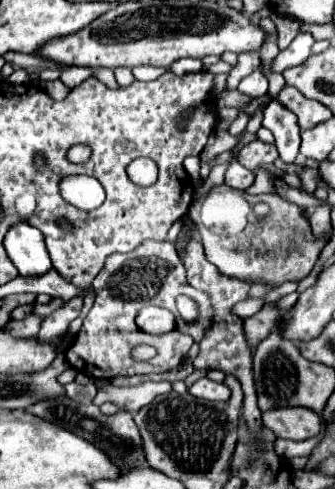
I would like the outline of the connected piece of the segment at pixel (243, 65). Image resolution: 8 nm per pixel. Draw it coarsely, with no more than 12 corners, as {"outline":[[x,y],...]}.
{"outline":[[256,52],[240,54],[228,74],[228,88],[236,88],[260,64]]}

